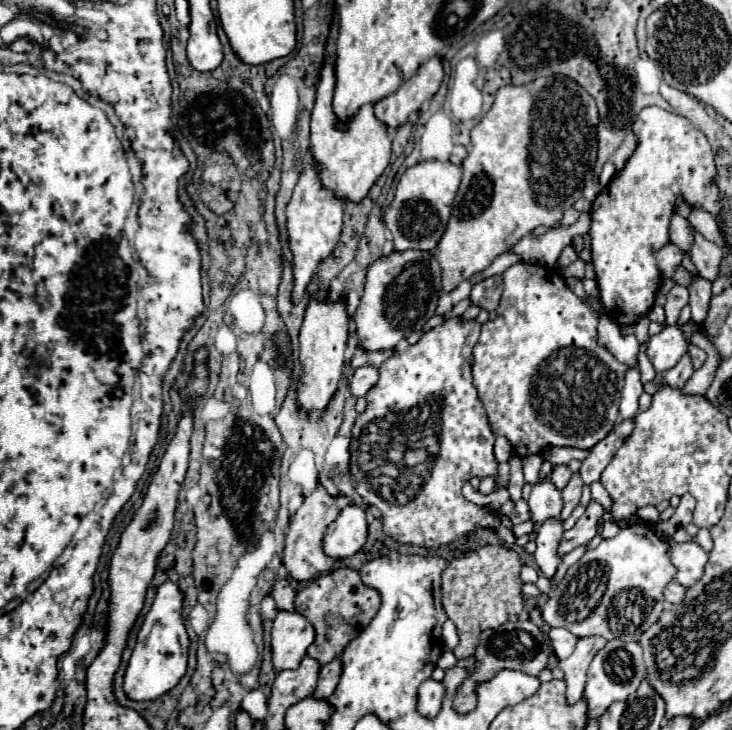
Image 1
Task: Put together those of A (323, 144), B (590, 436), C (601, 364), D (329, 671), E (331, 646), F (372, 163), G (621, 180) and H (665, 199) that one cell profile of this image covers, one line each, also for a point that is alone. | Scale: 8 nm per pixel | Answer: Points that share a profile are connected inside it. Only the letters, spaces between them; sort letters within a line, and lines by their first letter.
A F
B C
D
E
G H

